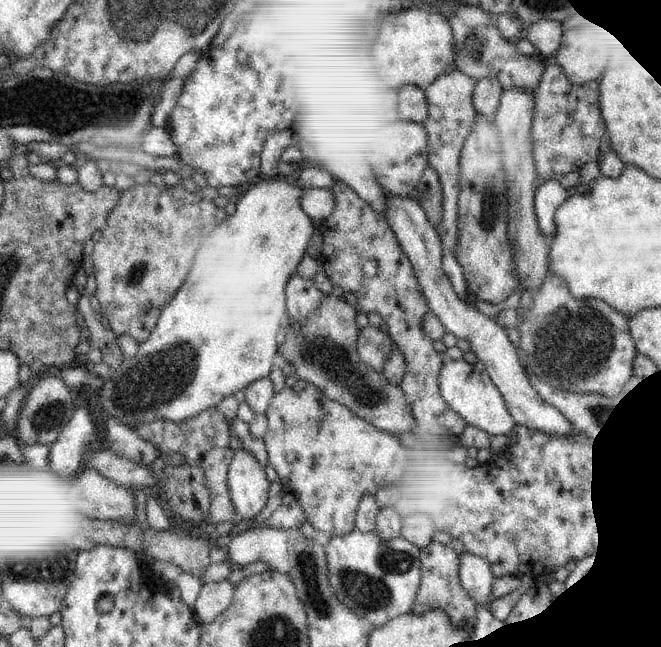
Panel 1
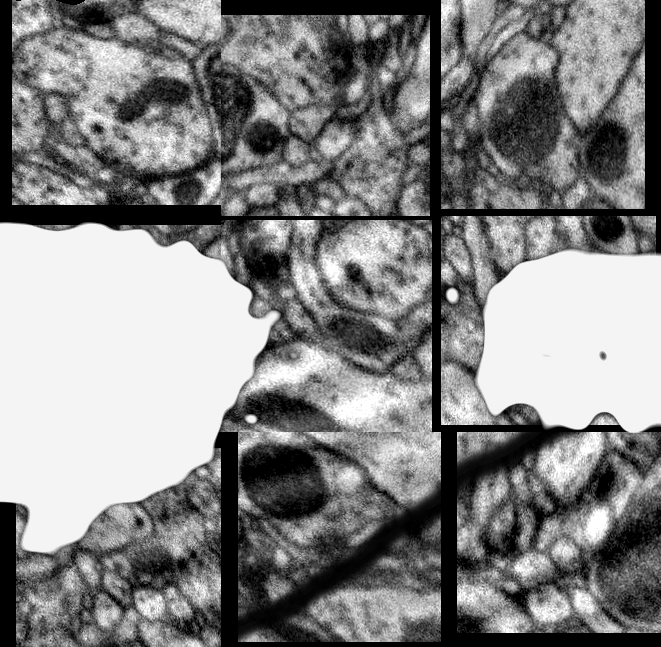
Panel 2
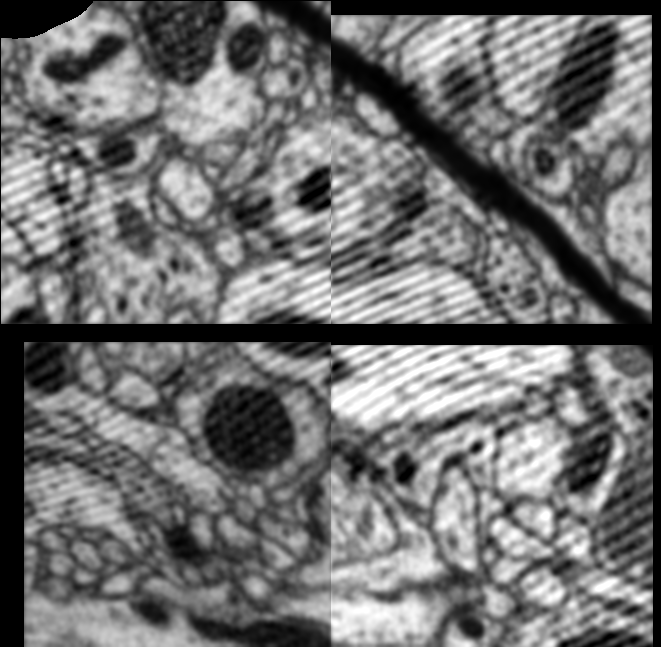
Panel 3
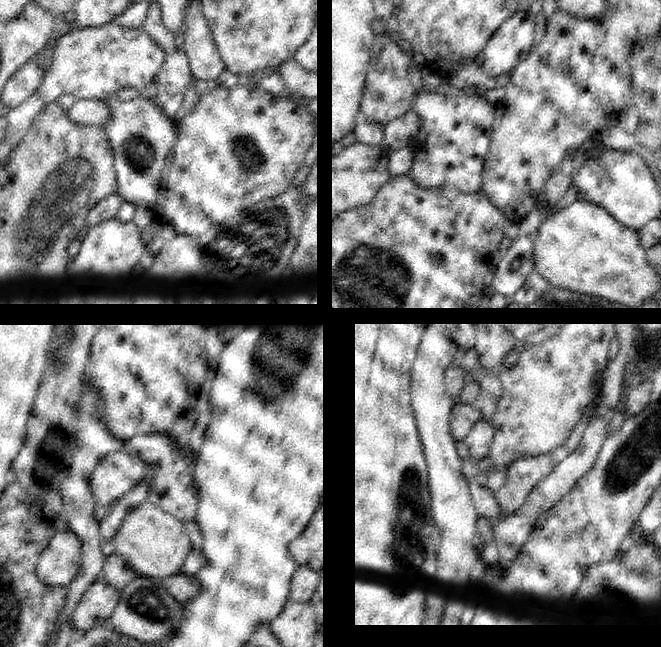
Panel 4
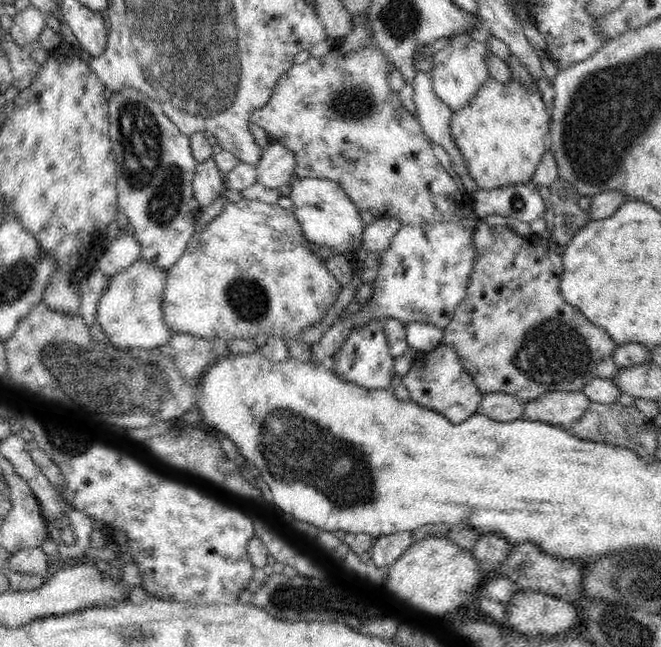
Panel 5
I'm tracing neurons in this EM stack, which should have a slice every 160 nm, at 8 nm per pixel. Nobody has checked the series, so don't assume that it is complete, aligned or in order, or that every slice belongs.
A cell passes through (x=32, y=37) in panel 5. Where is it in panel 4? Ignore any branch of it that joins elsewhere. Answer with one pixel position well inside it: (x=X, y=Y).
(x=311, y=87)

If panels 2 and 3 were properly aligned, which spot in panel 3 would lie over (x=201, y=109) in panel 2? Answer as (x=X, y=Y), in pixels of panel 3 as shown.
(x=142, y=53)

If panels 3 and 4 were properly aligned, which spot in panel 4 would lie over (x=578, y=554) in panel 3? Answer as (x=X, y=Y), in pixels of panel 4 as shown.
(x=91, y=598)

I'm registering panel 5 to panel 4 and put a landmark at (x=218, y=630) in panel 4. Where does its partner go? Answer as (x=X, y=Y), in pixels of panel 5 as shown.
(x=560, y=481)

